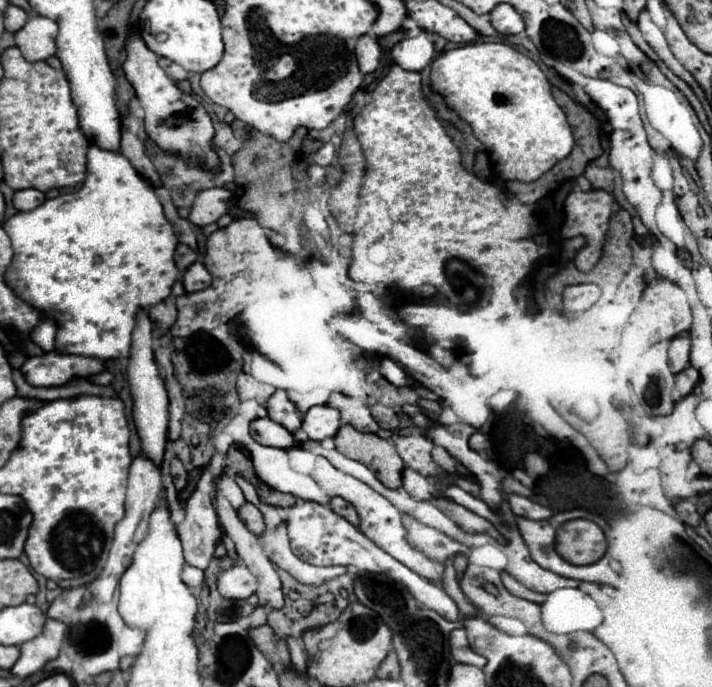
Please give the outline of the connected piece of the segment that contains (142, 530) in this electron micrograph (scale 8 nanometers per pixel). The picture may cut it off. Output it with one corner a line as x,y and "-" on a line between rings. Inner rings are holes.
138,454
132,464
130,464
130,476
128,476
128,486
126,486
126,516
116,524
114,530
114,544
110,548
110,556
108,562
102,570
102,574
94,580
94,598
98,602
110,602
122,572
126,572
126,568
130,568
130,560
134,556
134,550
138,548
138,544
144,540
146,532
148,532
148,522
150,522
150,514
154,512
154,508
160,504
160,496
162,496
162,482
160,482
160,468
156,466
156,462
152,462
150,458
146,458
144,454

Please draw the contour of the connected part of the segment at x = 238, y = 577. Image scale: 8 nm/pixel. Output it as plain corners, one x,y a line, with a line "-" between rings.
236,564
218,578
218,590
230,600
248,598
252,592
256,592
256,576
244,564

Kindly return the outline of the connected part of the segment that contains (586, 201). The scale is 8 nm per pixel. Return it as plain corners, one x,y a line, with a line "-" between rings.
572,190
568,194
568,206
564,202
566,222
562,226
562,236
574,238
574,236
580,236
580,232
582,232
582,236
590,244
604,242
610,208
612,208
612,200
608,200
608,192

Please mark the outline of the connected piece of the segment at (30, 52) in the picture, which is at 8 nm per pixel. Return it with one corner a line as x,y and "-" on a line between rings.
44,16
28,18
28,22
14,34
16,46
20,48
22,56
30,62
48,60
56,54
56,30
58,24

